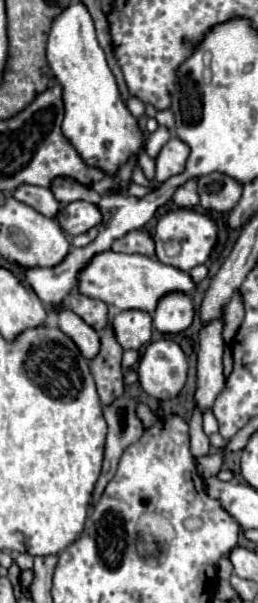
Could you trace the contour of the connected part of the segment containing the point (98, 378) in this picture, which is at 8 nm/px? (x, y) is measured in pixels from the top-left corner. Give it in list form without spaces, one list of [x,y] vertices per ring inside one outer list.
[[[112,323],[106,325],[100,337],[100,351],[94,359],[90,359],[90,371],[98,387],[98,395],[102,405],[114,401],[114,397],[124,393],[124,369],[122,369],[122,345],[114,337]]]

